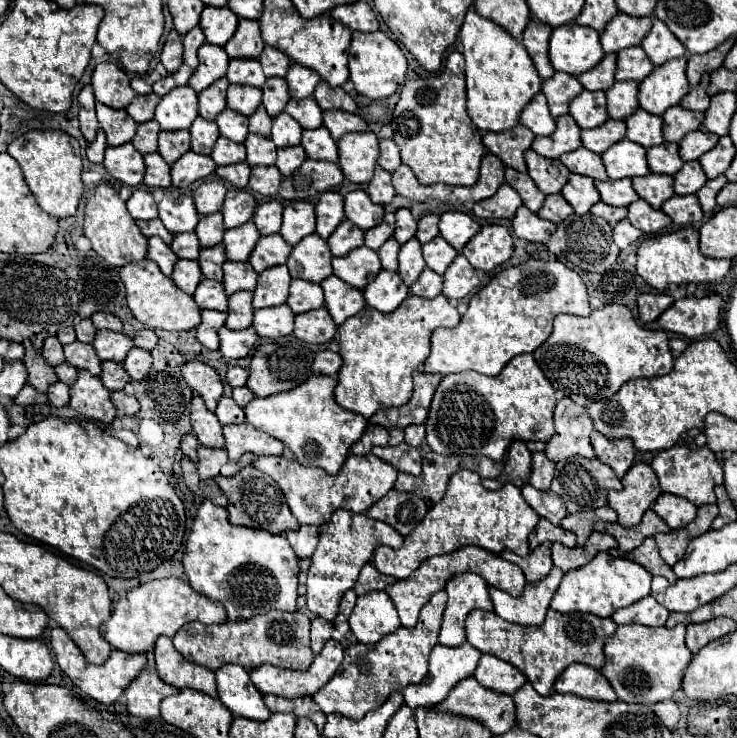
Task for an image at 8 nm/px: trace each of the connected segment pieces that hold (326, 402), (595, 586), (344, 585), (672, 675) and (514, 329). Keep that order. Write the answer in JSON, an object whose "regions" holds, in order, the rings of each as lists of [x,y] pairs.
{"regions":[[[[309,377],[305,383],[291,391],[275,393],[269,397],[255,397],[245,407],[247,423],[259,431],[267,431],[289,447],[301,465],[321,467],[329,475],[335,475],[349,455],[349,447],[361,439],[367,419],[343,409],[333,397],[337,381],[333,377]]],[[[601,551],[587,565],[567,571],[563,575],[559,589],[551,599],[551,609],[559,613],[583,611],[599,617],[611,617],[613,611],[647,597],[649,591],[651,591],[651,575],[647,569],[639,567],[639,563],[635,561],[627,561],[625,557],[613,559],[607,551]]],[[[347,509],[335,511],[331,521],[321,525],[319,545],[311,557],[311,567],[307,571],[307,609],[323,619],[335,619],[343,593],[347,589],[353,589],[361,567],[373,559],[373,551],[379,545],[397,549],[403,545],[403,537],[391,525],[375,521],[365,513],[353,513]]],[[[637,623],[619,625],[615,635],[605,643],[605,665],[601,673],[607,677],[617,697],[625,703],[653,705],[671,699],[683,683],[683,673],[691,663],[693,653],[685,645],[685,625],[677,627],[643,627]]],[[[529,261],[503,269],[493,277],[493,281],[483,287],[471,301],[467,313],[461,317],[459,325],[453,329],[439,327],[431,337],[431,355],[423,363],[425,373],[459,373],[459,371],[479,371],[483,375],[499,375],[505,363],[519,353],[533,353],[553,331],[553,319],[559,313],[573,313],[587,317],[591,313],[587,301],[587,289],[577,271],[569,269],[559,261]]]]}

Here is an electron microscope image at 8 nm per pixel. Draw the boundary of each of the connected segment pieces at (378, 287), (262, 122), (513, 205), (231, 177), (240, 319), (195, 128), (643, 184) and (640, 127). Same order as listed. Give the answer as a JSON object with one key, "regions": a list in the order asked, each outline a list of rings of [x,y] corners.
{"regions":[[[[379,271],[379,275],[363,289],[365,303],[381,313],[395,311],[407,293],[405,283],[393,271]]],[[[263,105],[249,117],[249,131],[251,133],[259,133],[263,137],[271,137],[271,123],[273,119],[267,115],[267,111],[263,111]]],[[[503,183],[493,197],[483,199],[483,201],[477,201],[473,205],[473,213],[477,217],[481,217],[481,219],[491,219],[491,217],[511,219],[521,203],[523,203],[521,201],[521,195],[511,185]]],[[[235,163],[235,165],[227,165],[227,167],[217,167],[217,175],[227,181],[233,187],[247,187],[249,177],[251,177],[251,167],[247,167],[247,163]]],[[[239,291],[229,297],[229,309],[225,321],[227,329],[247,329],[251,325],[251,315],[253,315],[251,297],[253,297],[251,291]]],[[[197,117],[191,123],[189,131],[191,131],[191,151],[201,153],[201,155],[211,155],[211,149],[215,145],[215,141],[219,139],[217,123]]],[[[649,173],[647,177],[633,177],[633,187],[641,199],[645,199],[653,209],[661,209],[663,201],[675,195],[673,177]]],[[[637,109],[635,115],[625,119],[627,123],[627,139],[635,141],[643,147],[661,145],[663,139],[663,117],[655,117],[643,109]]]]}

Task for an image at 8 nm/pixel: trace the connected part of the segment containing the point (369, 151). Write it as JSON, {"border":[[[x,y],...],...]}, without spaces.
{"border":[[[371,131],[347,133],[337,141],[339,167],[353,183],[369,183],[379,159],[379,139]]]}

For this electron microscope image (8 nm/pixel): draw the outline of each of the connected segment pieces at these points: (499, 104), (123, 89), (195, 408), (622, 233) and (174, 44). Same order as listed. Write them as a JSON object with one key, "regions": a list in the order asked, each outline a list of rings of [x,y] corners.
{"regions":[[[[473,9],[461,27],[461,45],[467,77],[467,113],[479,131],[505,131],[519,123],[525,105],[541,91],[541,79],[527,49],[497,23],[483,19]]],[[[99,63],[93,71],[91,85],[95,99],[113,109],[125,109],[135,97],[135,91],[129,87],[129,77],[115,63]]],[[[195,395],[193,401],[191,401],[191,425],[193,425],[195,437],[199,439],[199,443],[203,447],[221,449],[225,445],[225,439],[221,435],[221,423],[205,407],[205,403],[203,403],[203,399],[199,395]]],[[[623,219],[619,223],[613,225],[613,241],[617,243],[617,247],[623,251],[627,249],[631,243],[639,241],[643,237],[643,231],[639,231],[637,227],[633,227],[629,223],[629,219]]],[[[171,31],[167,35],[167,41],[163,45],[163,51],[161,51],[161,63],[165,65],[167,73],[175,73],[179,69],[179,65],[183,63],[181,59],[183,55],[183,41],[181,41],[181,35],[177,31]]]]}

